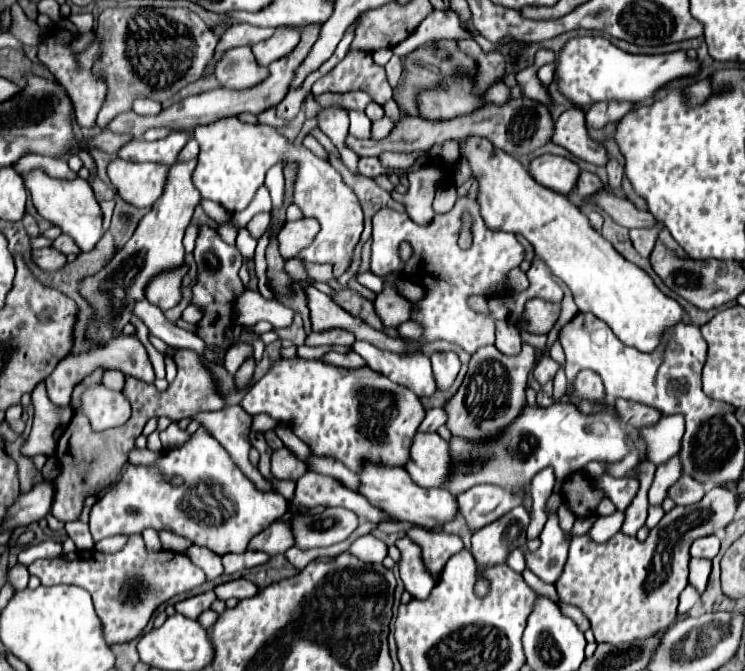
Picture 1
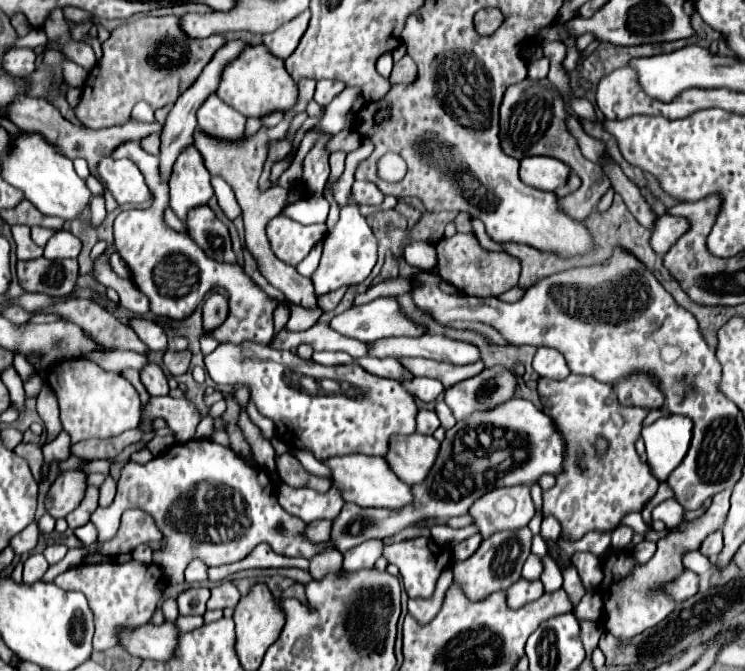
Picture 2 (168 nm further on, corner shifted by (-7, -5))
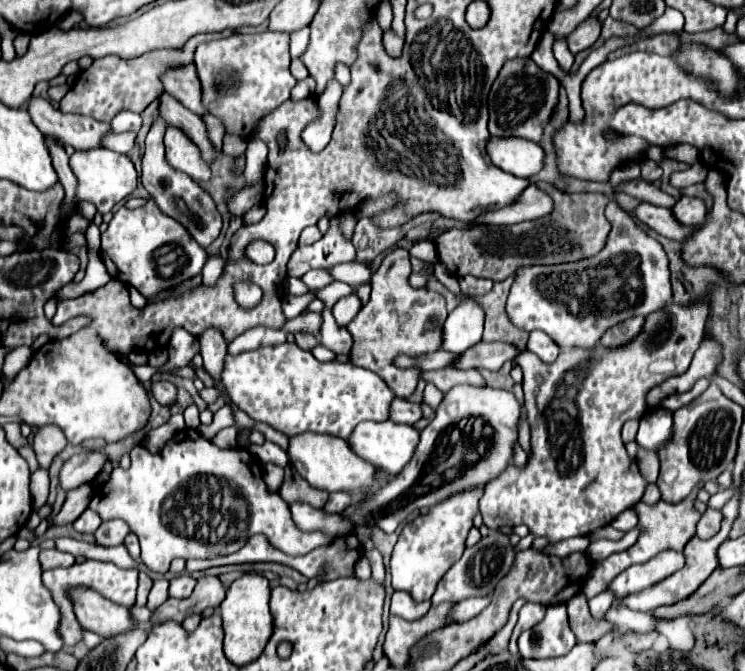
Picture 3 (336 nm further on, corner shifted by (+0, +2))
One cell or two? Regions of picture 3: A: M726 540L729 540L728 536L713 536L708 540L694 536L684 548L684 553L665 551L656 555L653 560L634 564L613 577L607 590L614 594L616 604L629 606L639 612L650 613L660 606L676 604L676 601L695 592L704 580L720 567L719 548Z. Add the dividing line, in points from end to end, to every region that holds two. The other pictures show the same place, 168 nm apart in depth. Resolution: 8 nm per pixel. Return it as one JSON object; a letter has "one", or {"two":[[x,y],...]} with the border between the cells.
{"A":{"two":[[683,553],[684,565],[680,569],[645,590],[616,600]]}}

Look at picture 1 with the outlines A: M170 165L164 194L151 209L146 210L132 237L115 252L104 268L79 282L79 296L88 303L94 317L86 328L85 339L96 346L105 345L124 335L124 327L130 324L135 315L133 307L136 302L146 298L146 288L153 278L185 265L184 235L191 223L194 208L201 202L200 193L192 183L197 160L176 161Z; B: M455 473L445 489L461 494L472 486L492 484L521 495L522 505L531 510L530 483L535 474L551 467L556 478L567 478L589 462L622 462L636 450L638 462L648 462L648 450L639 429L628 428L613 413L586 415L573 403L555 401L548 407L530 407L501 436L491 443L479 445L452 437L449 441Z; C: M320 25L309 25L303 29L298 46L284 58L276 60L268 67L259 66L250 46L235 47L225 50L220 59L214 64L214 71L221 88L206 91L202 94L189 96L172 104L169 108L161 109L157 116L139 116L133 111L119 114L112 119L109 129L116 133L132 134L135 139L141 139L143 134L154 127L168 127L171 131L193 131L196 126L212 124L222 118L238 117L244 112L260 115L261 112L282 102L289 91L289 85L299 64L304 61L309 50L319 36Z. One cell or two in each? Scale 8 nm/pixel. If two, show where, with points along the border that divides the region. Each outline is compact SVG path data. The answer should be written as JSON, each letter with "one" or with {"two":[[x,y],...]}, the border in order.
{"A":"one","B":"one","C":{"two":[[267,67],[267,75],[255,85],[243,89],[221,87]]}}

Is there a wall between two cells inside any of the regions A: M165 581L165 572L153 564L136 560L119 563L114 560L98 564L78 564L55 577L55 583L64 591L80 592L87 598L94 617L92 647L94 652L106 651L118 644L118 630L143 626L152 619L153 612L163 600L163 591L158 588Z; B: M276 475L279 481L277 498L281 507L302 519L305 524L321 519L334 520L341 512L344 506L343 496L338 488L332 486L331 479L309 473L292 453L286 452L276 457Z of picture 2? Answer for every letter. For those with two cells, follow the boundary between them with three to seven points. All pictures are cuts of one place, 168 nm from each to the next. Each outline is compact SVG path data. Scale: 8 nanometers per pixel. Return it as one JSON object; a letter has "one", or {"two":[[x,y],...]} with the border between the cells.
{"A":"one","B":{"two":[[279,483],[284,482],[293,487],[309,487],[318,491],[326,491],[331,485]]}}

